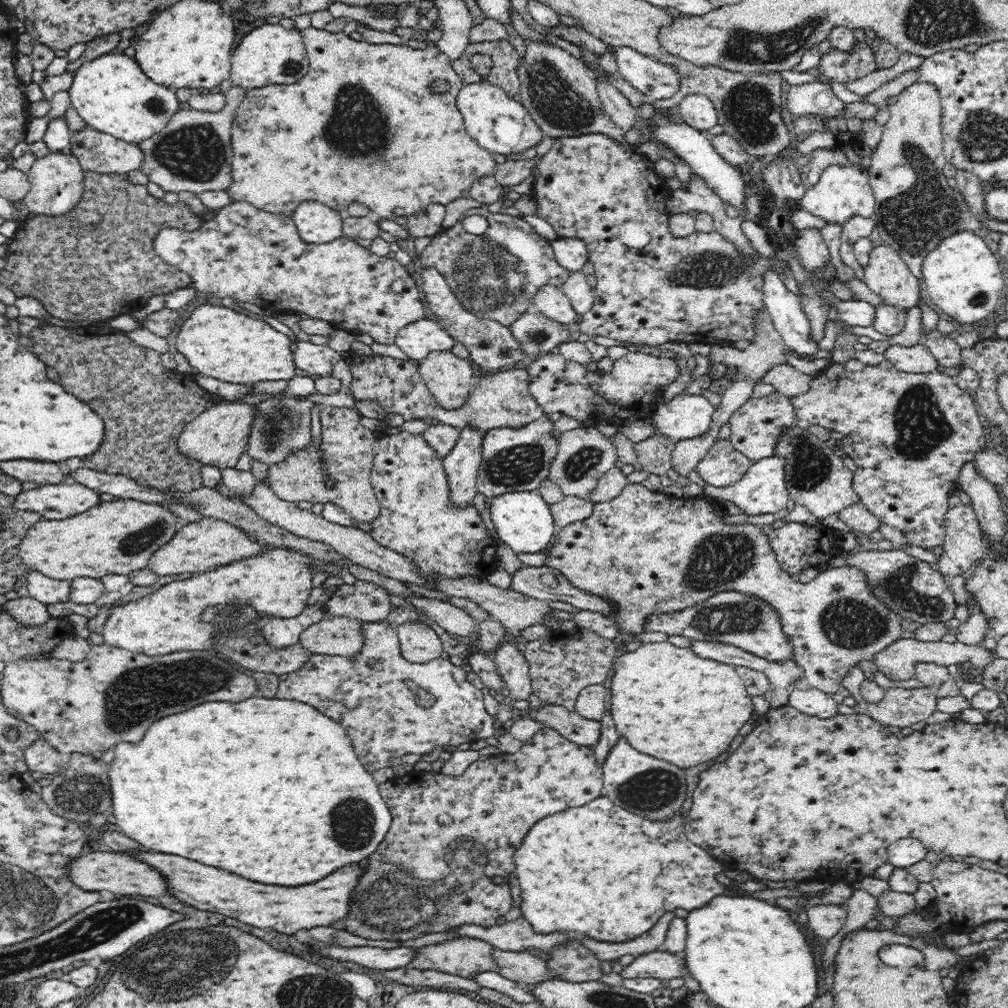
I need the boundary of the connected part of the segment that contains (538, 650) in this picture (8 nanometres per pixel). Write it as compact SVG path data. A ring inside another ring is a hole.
M576 628L572 631L553 631L540 640L528 641L524 655L531 665L532 692L546 704L557 704L575 710L576 700L590 685L603 685L613 668L616 647L610 639L598 633Z

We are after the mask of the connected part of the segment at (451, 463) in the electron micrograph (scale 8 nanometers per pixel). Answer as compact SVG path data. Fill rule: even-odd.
M466 425L460 429L460 434L454 448L443 456L443 465L450 487L450 501L454 505L464 506L472 503L477 489L478 470L482 458L482 444L485 432L478 427Z

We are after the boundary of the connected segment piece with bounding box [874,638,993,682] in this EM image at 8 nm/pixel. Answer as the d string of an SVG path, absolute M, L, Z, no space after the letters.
M916 638L901 639L898 642L886 648L886 650L876 654L874 663L878 665L881 672L888 680L898 682L901 680L910 680L916 677L916 668L921 663L933 663L939 666L952 666L961 663L970 663L974 668L978 668L981 672L992 662L992 655L984 649L983 646L966 646L960 641L957 643L942 642L924 642Z

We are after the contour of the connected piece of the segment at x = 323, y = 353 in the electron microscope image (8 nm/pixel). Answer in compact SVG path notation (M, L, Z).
M298 339L291 342L296 346L293 352L296 367L301 368L302 372L309 377L328 377L340 360L341 353L328 345L318 345Z

